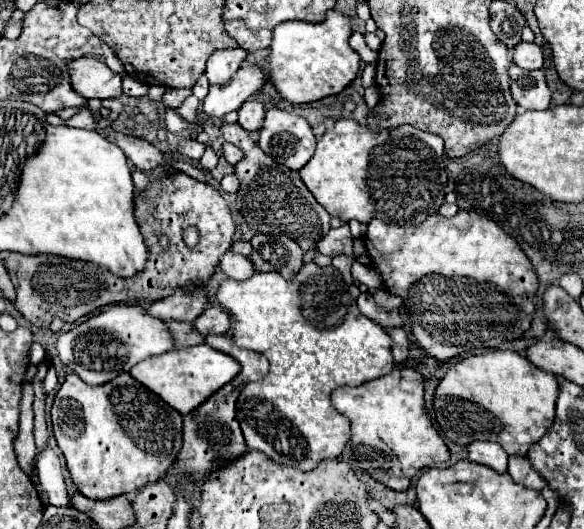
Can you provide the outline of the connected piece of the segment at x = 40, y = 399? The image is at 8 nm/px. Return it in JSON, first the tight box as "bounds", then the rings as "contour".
{"bounds":[32,362,48,452],"contour":[[[42,362],[38,366],[38,374],[32,380],[34,386],[34,438],[36,438],[36,448],[40,452],[40,448],[48,446],[48,432],[46,432],[46,418],[44,418],[44,400],[46,400],[46,392],[44,392],[44,376],[46,376],[48,364]]]}

